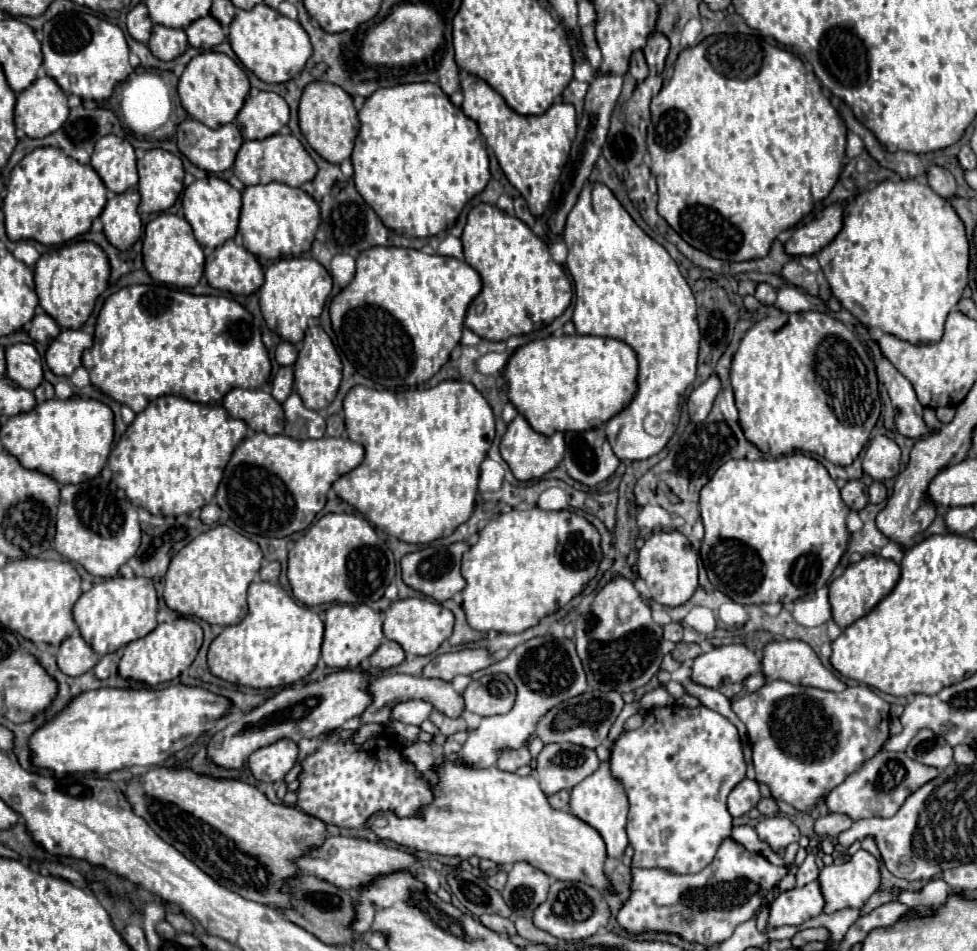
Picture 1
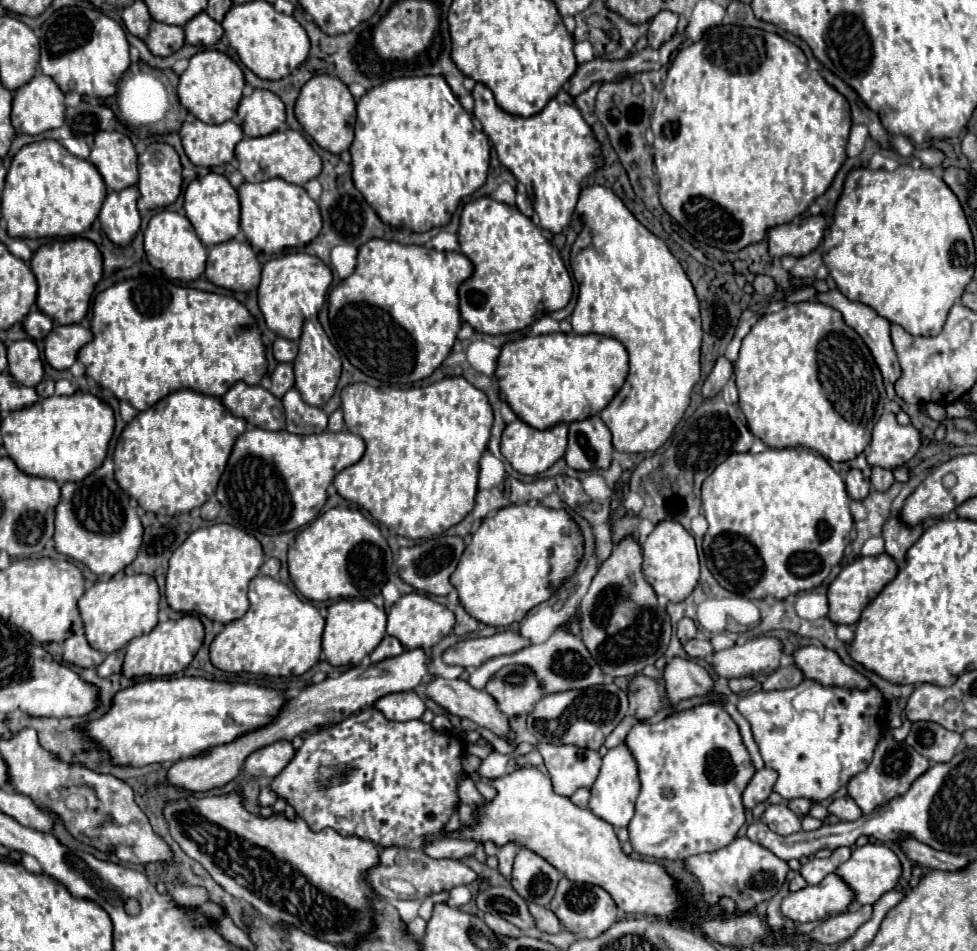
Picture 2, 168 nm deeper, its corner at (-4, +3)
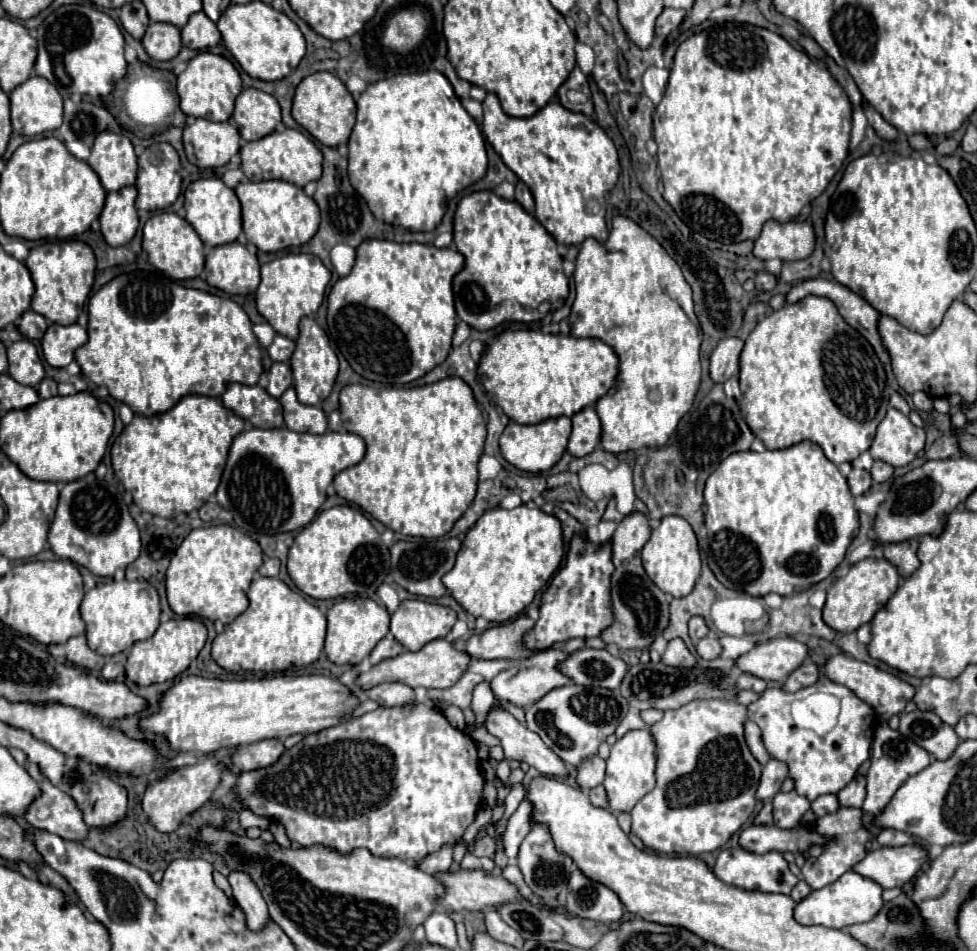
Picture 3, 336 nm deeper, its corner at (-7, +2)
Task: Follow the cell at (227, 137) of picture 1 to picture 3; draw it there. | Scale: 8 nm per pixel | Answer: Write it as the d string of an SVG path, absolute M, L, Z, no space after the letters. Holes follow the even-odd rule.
M197 119L183 129L183 143L187 143L187 159L201 167L223 167L239 151L241 137L233 123L213 123Z

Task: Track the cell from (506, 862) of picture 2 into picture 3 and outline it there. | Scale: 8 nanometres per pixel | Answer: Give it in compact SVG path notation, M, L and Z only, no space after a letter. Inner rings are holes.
M523 799L521 805L517 807L517 811L509 817L509 825L503 835L503 851L511 861L517 859L519 845L529 831L531 831L531 803L527 803L527 799Z

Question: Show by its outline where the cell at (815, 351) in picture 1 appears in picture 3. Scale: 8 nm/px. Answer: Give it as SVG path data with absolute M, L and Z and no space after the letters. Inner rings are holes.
M805 297L793 305L785 305L779 311L773 311L771 315L767 315L763 321L757 323L757 327L749 333L745 347L741 351L739 359L739 385L742 391L742 397L739 400L739 408L741 413L745 415L745 421L749 425L749 429L755 433L755 439L761 439L767 449L787 449L799 441L813 441L817 443L823 451L825 457L829 461L833 461L835 465L843 463L843 461L853 461L855 457L859 457L863 451L867 451L873 443L875 437L875 429L881 423L881 419L887 413L889 407L889 395L887 395L887 385L885 385L885 371L883 371L883 363L877 359L873 347L869 345L869 341L851 325L847 325L843 321L843 317L839 317L839 311L835 309L835 303L825 299L825 297Z

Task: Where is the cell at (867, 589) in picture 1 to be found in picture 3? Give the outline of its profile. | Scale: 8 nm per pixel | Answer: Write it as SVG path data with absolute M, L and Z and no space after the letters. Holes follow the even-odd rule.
M867 557L851 567L851 571L839 577L827 591L827 601L823 607L823 621L839 631L853 633L863 623L869 623L873 615L887 603L899 585L899 571L883 557Z

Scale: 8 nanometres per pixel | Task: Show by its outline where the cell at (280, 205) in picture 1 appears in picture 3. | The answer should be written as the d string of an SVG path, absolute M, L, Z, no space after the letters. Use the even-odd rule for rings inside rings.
M245 181L235 187L235 195L241 201L243 231L247 241L259 251L277 253L287 247L299 247L307 243L319 229L319 207L297 185L287 181Z

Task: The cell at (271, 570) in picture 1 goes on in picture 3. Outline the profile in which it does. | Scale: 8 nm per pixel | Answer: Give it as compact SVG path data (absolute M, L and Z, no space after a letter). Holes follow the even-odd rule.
M265 559L261 569L259 569L259 575L265 575L265 577L277 577L279 575L279 559Z

